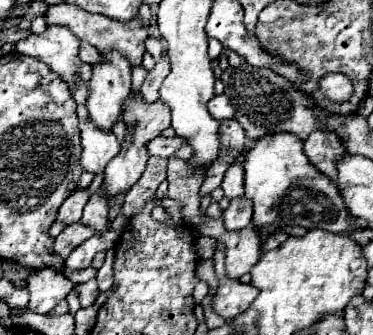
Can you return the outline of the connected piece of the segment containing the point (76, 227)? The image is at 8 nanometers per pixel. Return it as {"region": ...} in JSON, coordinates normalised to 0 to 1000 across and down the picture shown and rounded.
{"region":[[[198,663],[188,675],[172,681],[172,693],[161,704],[150,704],[150,722],[145,722],[145,752],[166,770],[177,770],[214,722],[236,716],[241,704],[252,704],[252,687],[236,675],[236,669],[220,669],[220,663]]]}

